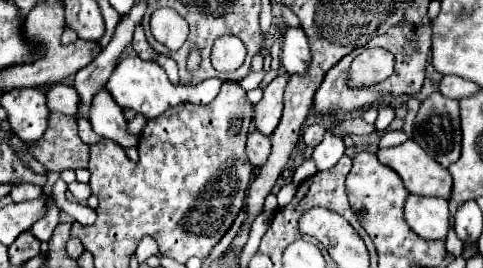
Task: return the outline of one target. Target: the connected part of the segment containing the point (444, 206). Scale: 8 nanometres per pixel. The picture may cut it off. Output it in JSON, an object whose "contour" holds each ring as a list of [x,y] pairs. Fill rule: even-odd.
{"contour":[[[408,194],[404,218],[418,236],[426,240],[442,240],[448,232],[448,202],[444,198]]]}

